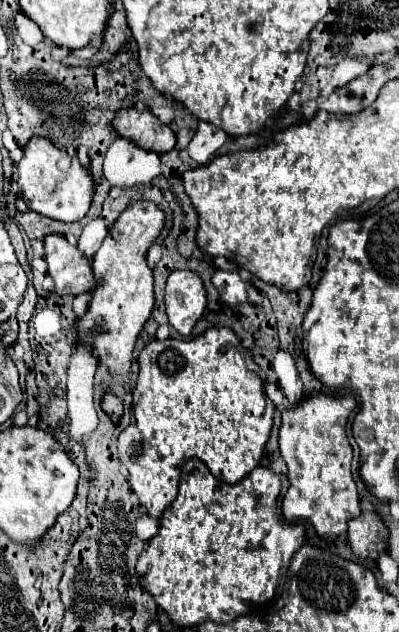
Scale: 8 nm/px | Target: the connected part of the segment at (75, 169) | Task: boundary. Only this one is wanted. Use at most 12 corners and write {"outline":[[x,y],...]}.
{"outline":[[34,137],[18,191],[30,211],[66,223],[88,213],[90,171]]}

